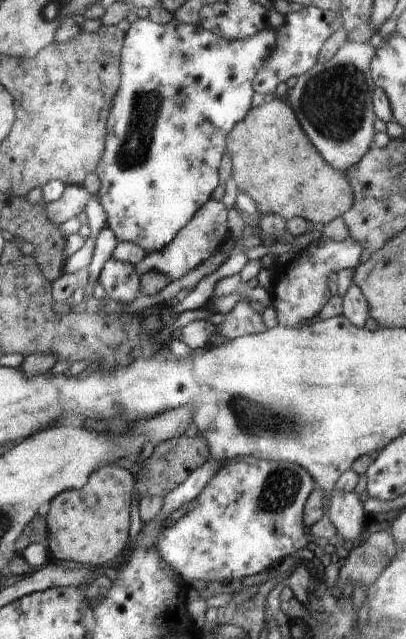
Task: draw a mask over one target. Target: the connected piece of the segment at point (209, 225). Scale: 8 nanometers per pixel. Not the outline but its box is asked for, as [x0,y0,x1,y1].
[134,201,230,282]

